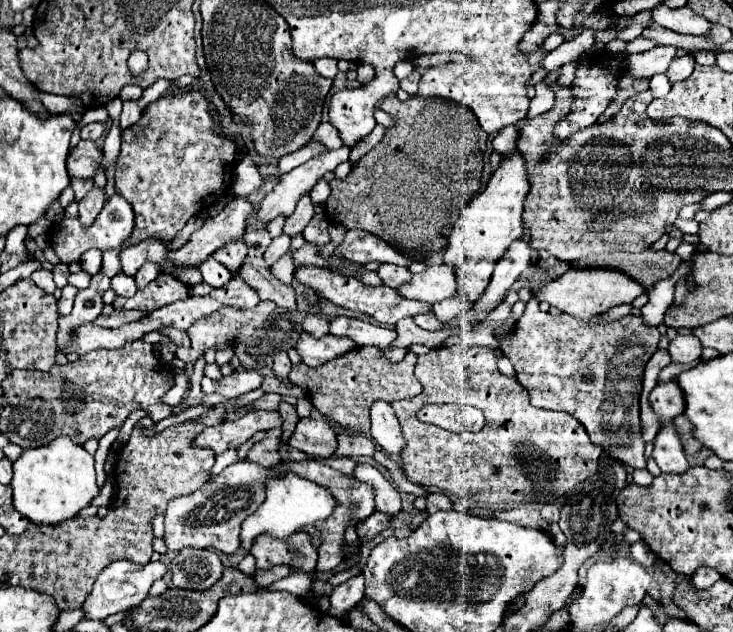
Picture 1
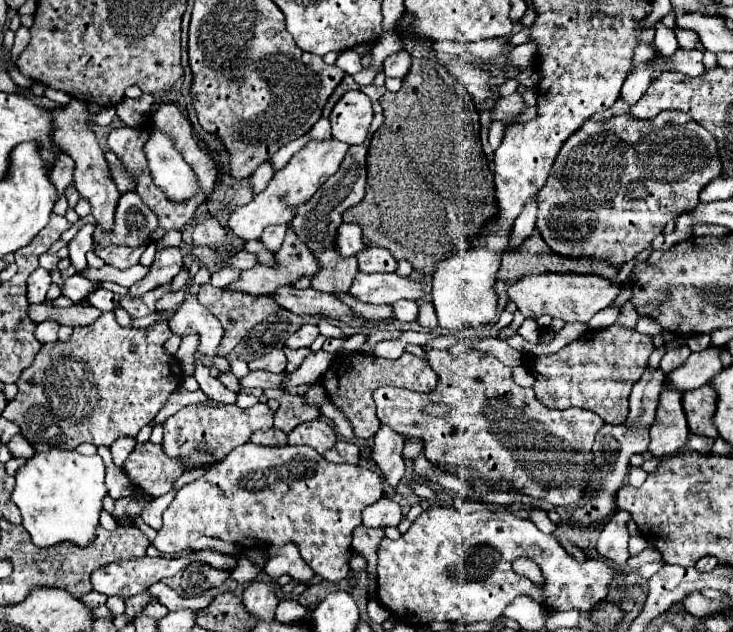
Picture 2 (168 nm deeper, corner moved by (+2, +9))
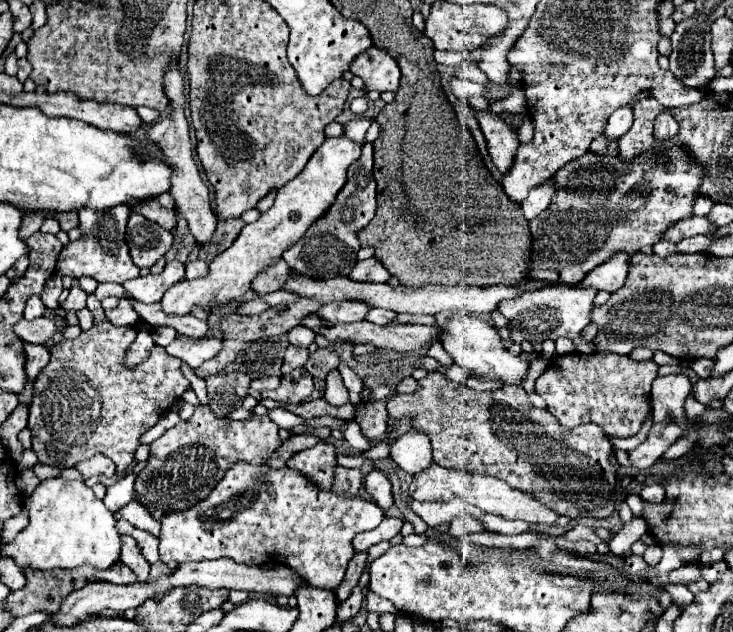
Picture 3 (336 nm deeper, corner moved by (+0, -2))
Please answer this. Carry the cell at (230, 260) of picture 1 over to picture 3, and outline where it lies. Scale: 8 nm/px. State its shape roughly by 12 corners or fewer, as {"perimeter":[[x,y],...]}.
{"perimeter":[[283,258],[252,280],[254,292],[280,290],[290,275]]}

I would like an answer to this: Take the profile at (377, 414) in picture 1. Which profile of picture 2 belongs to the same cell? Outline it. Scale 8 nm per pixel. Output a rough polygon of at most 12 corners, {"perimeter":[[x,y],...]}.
{"perimeter":[[386,425],[374,435],[372,461],[396,487],[404,477],[404,437]]}

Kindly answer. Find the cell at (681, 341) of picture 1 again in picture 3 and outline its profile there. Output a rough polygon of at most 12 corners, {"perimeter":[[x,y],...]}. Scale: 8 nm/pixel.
{"perimeter":[[684,374],[652,382],[654,426],[630,450],[634,468],[654,466],[688,430]]}

